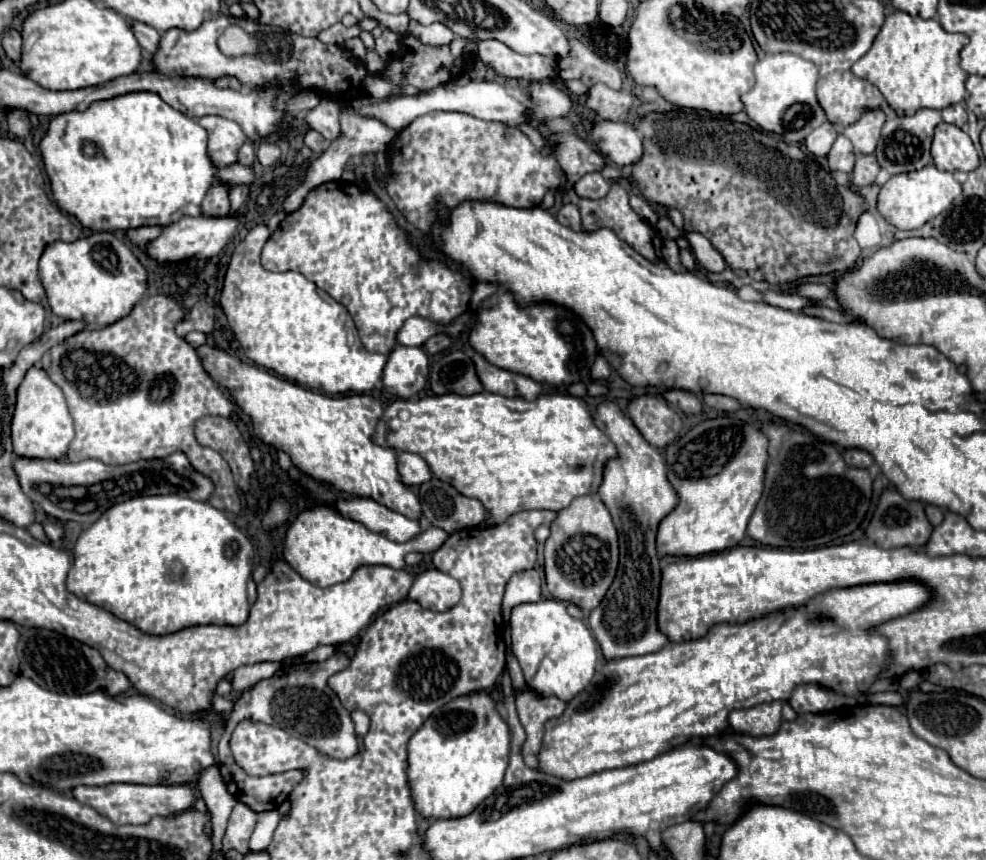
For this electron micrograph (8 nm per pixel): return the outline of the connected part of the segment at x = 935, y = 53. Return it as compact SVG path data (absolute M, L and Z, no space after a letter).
M895 11L885 19L871 49L851 69L857 77L873 83L899 115L913 115L925 107L945 109L965 99L967 73L959 65L959 53L967 43L969 37L947 33L935 19Z

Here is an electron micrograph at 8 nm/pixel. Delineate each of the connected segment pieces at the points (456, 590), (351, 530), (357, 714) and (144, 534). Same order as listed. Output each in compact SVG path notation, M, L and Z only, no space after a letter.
M429 569L415 577L409 599L417 601L423 609L447 611L461 599L461 585L451 575L439 569Z
M315 505L313 509L299 513L297 519L289 525L283 543L283 557L303 579L319 587L329 587L349 581L355 569L363 565L387 565L393 569L405 569L407 553L431 554L443 545L445 539L447 533L443 529L431 526L405 543L389 541L385 535L373 533L365 525L341 517L333 507Z
M359 709L351 711L351 717L353 717L353 723L355 723L355 731L357 731L357 735L363 737L363 735L369 731L369 723L371 723L371 719L369 719L363 711L359 711Z
M177 495L133 497L107 509L75 545L75 561L67 575L67 589L133 623L143 633L167 635L191 625L243 625L249 617L247 581L253 571L249 539L211 503Z

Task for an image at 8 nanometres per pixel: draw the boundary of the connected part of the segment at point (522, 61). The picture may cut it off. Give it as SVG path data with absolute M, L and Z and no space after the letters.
M495 39L481 41L477 55L487 67L491 67L497 75L503 75L507 79L543 81L547 77L549 79L555 77L557 61L553 57L543 57L543 55L527 55L525 57Z

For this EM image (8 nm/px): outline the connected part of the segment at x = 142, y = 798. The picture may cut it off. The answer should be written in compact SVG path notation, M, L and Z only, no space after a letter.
M111 783L111 785L103 785L103 787L73 787L71 795L97 809L97 813L109 817L113 823L117 825L143 825L147 823L153 815L173 815L173 813L181 813L185 809L189 809L195 801L193 789L189 785L131 785L131 783Z

